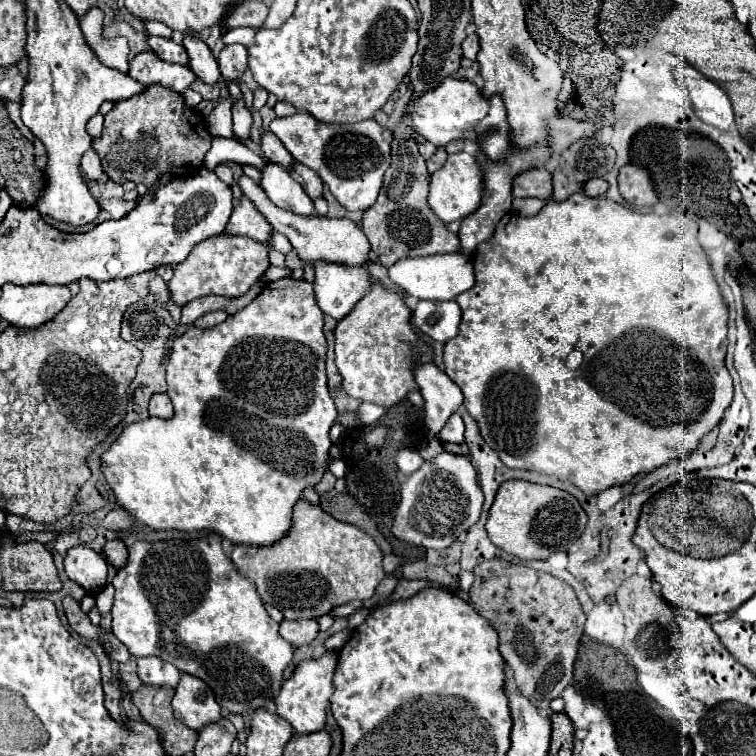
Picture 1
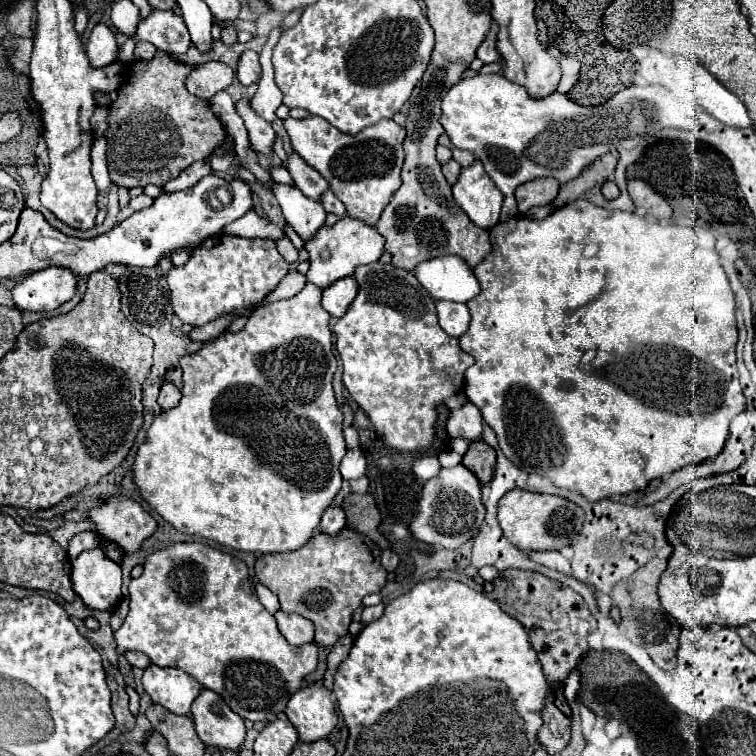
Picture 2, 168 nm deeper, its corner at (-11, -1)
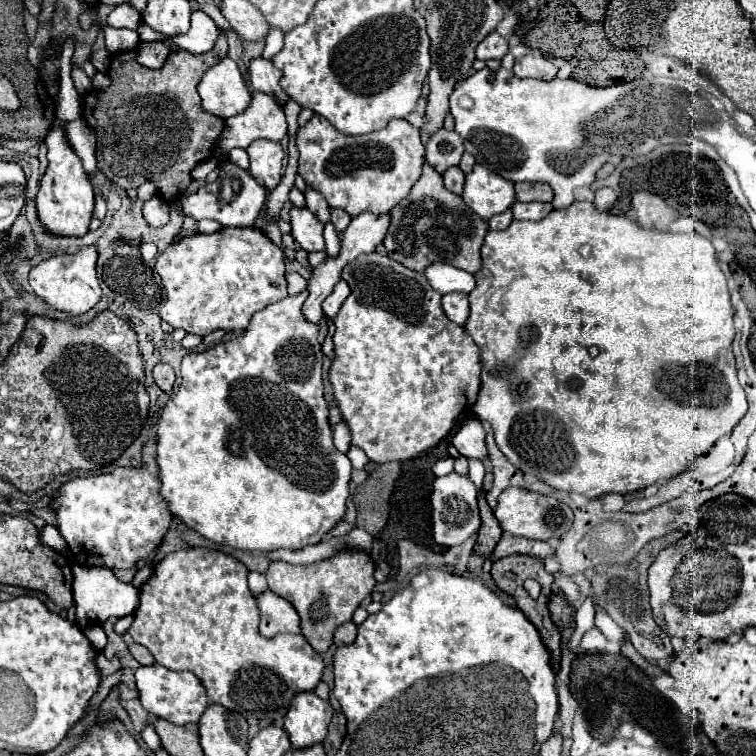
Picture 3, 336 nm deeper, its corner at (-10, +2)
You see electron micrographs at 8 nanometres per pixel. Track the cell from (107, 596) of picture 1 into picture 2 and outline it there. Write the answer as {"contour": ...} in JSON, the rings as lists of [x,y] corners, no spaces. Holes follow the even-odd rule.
{"contour":[[[125,596],[125,598],[121,600],[121,604],[111,612],[111,628],[113,628],[113,630],[119,630],[119,626],[123,624],[123,620],[125,620],[125,616],[127,616],[127,612],[129,612],[129,598]]]}

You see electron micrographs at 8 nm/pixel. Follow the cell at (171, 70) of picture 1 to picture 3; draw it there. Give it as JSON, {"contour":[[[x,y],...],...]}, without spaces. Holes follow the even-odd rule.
{"contour":[[[224,57],[204,73],[198,93],[202,97],[202,109],[224,121],[246,111],[252,101],[248,83],[230,57]]]}

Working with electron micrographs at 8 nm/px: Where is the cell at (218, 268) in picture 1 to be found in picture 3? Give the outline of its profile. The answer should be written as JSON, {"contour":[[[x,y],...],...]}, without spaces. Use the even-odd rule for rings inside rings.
{"contour":[[[222,227],[216,233],[196,233],[184,237],[178,243],[168,245],[156,257],[156,271],[162,277],[166,299],[160,307],[162,321],[170,323],[174,329],[184,329],[194,335],[208,335],[216,329],[224,331],[244,331],[254,313],[262,311],[266,305],[276,303],[288,295],[286,291],[286,263],[284,253],[276,247],[260,229],[256,227]]]}

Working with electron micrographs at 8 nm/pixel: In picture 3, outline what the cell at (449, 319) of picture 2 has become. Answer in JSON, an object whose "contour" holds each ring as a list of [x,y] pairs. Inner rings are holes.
{"contour":[[[446,293],[442,297],[442,307],[444,307],[450,321],[454,321],[458,325],[466,323],[468,311],[470,311],[470,303],[468,303],[466,293]]]}

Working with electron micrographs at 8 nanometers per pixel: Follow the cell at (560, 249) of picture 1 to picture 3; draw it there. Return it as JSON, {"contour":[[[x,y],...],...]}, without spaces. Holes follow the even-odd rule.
{"contour":[[[576,201],[572,203],[570,207],[566,209],[554,209],[552,213],[548,213],[544,219],[540,221],[518,221],[514,219],[510,223],[508,229],[504,231],[488,231],[486,235],[486,241],[484,241],[484,247],[482,247],[482,269],[474,275],[476,277],[476,289],[468,295],[470,299],[470,317],[464,325],[466,333],[476,341],[476,345],[480,347],[482,351],[482,387],[480,387],[480,393],[478,393],[478,401],[476,405],[472,407],[472,411],[482,419],[482,421],[488,421],[494,429],[494,437],[496,437],[496,443],[500,447],[500,451],[506,455],[506,459],[516,467],[520,469],[522,473],[532,473],[536,477],[540,477],[540,481],[544,481],[546,485],[558,489],[558,491],[568,491],[568,493],[580,493],[588,499],[596,499],[600,495],[606,495],[606,493],[620,493],[620,495],[626,495],[626,493],[632,493],[632,491],[638,491],[638,489],[644,489],[648,485],[654,485],[654,483],[664,483],[676,475],[680,475],[682,471],[688,469],[688,465],[710,451],[710,447],[722,437],[722,435],[728,435],[732,433],[734,425],[746,415],[746,409],[748,409],[748,403],[746,403],[746,395],[744,395],[744,389],[740,387],[738,383],[738,377],[736,377],[736,363],[734,363],[734,355],[732,355],[732,339],[734,339],[734,307],[730,303],[730,293],[728,293],[728,285],[726,285],[726,277],[718,265],[718,259],[716,259],[716,251],[710,243],[710,239],[698,235],[698,233],[658,233],[658,231],[648,231],[648,229],[642,229],[636,221],[624,217],[624,215],[610,215],[610,213],[604,213],[604,211],[598,211],[590,201]],[[590,347],[598,347],[598,355],[596,355],[596,361],[590,357]]]}

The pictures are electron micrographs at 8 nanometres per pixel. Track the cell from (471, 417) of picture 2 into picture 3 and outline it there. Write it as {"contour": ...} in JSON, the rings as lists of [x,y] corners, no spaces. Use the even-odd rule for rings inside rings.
{"contour":[[[468,419],[460,425],[460,429],[456,431],[452,443],[460,451],[462,457],[484,461],[488,457],[484,437],[486,437],[486,433],[484,433],[482,421],[480,419]]]}

